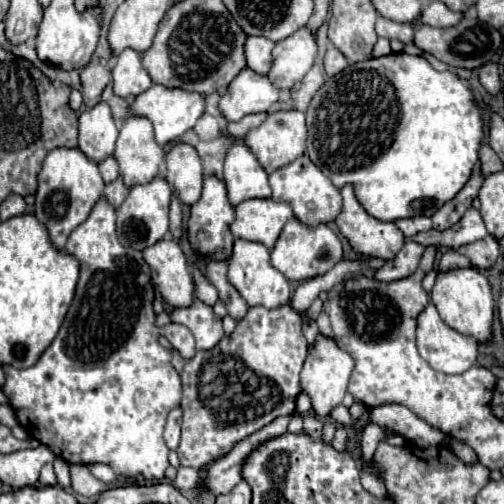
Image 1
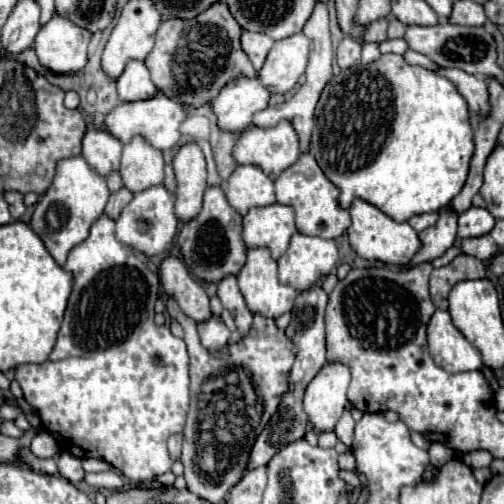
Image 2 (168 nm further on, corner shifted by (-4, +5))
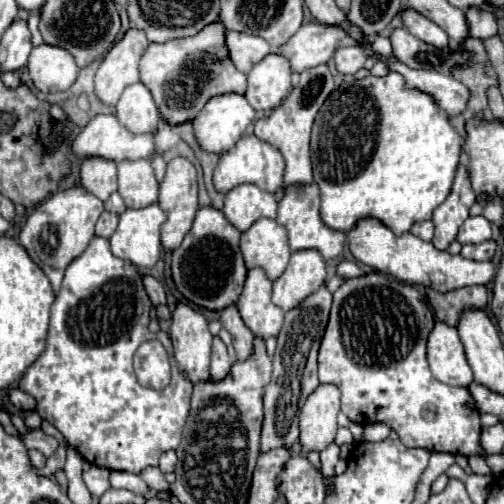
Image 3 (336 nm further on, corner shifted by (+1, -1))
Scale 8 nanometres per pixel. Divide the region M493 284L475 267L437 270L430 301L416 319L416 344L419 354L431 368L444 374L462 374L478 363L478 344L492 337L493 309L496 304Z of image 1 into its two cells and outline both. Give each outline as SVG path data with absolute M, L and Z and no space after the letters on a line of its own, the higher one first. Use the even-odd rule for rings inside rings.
M475 267L437 270L434 287L431 289L430 302L437 308L437 313L447 326L456 332L476 338L478 344L486 343L492 337L493 309L496 304L493 284L489 284L482 270Z
M429 301L416 319L416 344L419 354L431 368L444 374L462 374L478 363L478 342L475 337L456 332L443 322L435 305Z

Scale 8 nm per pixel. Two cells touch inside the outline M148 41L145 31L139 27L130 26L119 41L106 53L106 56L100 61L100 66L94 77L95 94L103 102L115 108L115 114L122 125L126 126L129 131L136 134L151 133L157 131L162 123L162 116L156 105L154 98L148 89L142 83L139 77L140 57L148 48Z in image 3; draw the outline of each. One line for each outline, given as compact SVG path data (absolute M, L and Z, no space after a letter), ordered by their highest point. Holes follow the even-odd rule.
M133 25L115 42L94 77L95 94L101 102L114 107L124 88L140 80L139 61L148 45L145 31Z
M141 81L124 88L114 108L120 123L136 134L156 132L163 120L148 87Z

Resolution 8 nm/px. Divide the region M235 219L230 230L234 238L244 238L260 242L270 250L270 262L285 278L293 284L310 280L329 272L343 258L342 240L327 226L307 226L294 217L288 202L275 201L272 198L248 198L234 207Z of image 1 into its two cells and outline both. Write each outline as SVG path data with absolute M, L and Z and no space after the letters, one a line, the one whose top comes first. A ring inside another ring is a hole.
M248 198L234 207L235 219L230 230L234 238L244 238L252 242L260 242L271 251L281 235L286 222L294 217L293 209L288 202L275 201L272 198Z
M291 217L270 251L271 265L293 284L329 272L342 260L343 244L338 235L327 225L327 223L318 223L317 226L307 226L304 222L300 222L300 219Z

